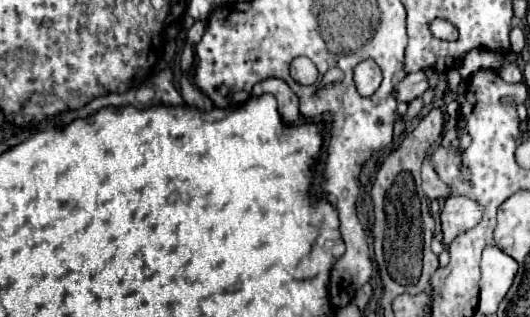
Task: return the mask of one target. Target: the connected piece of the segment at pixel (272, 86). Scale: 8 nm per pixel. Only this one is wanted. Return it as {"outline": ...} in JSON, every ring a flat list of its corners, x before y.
{"outline":[[267,77,265,81,261,81,253,87,253,95,263,95,263,93,275,95,275,99,279,103,279,113,283,115,283,119,287,123,295,123,299,119,297,95,293,93,293,89,285,81,277,79,277,77]]}

